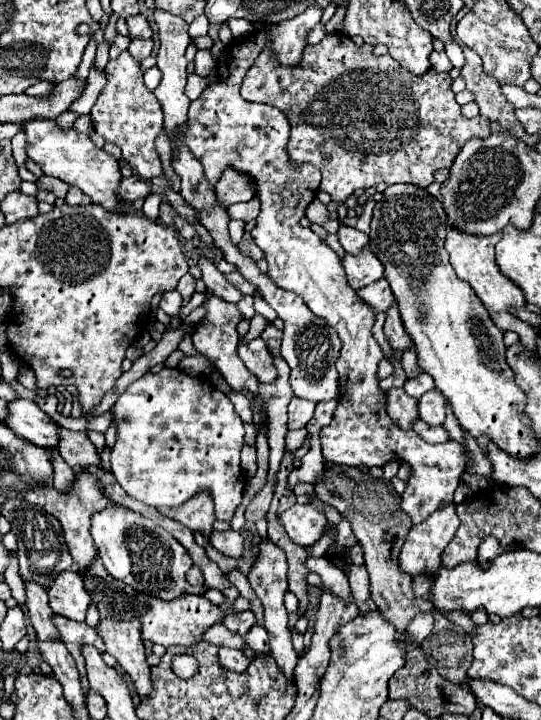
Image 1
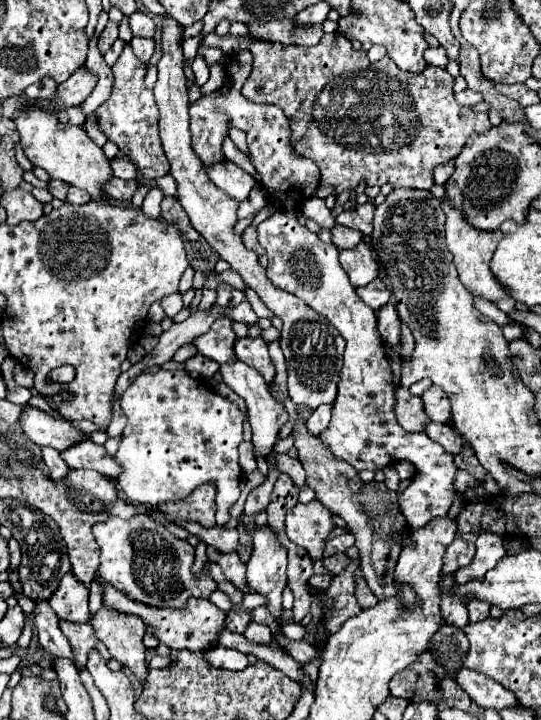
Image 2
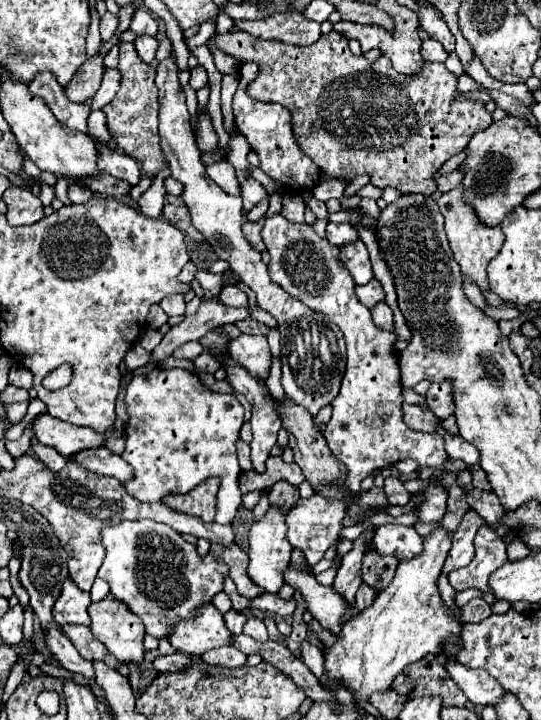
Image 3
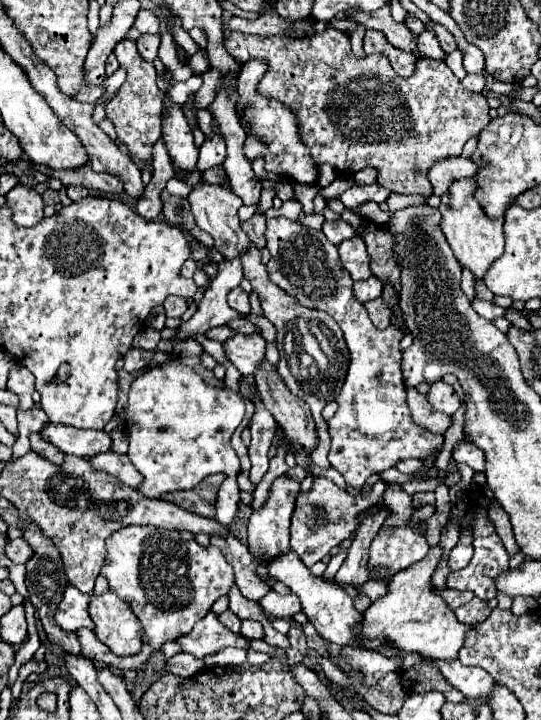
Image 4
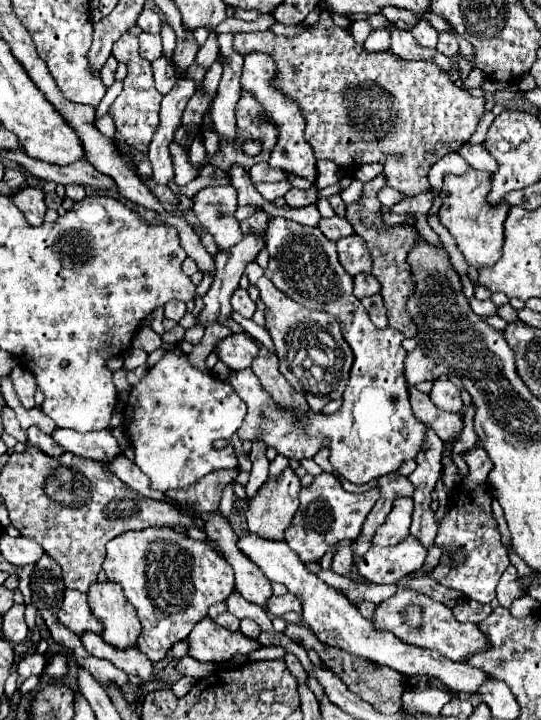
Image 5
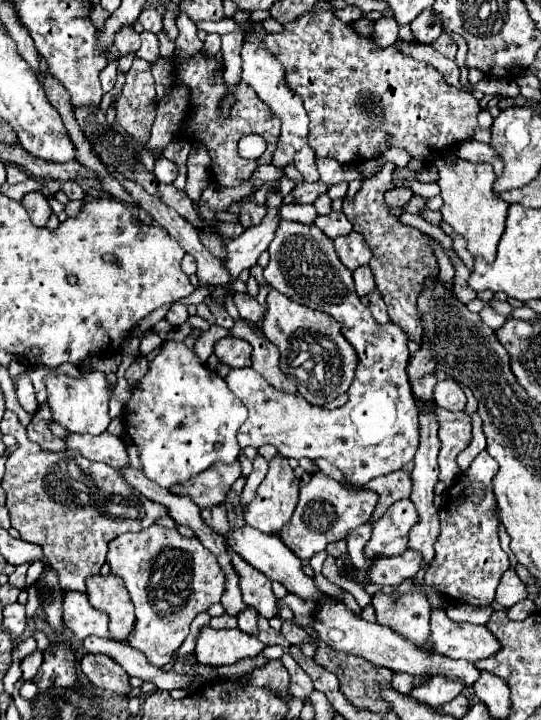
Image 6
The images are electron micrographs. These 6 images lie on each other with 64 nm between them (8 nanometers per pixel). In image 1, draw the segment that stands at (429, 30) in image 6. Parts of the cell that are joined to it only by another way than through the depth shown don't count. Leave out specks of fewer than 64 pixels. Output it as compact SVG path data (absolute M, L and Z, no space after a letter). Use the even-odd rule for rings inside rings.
M432 52L430 62L432 62L432 68L436 72L450 72L452 70L452 62L448 60L446 52Z

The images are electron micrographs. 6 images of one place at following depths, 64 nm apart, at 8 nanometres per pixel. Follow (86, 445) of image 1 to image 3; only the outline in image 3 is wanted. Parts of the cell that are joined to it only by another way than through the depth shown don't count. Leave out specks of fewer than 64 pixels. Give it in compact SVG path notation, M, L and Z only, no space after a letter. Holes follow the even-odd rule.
M86 448L84 452L76 452L76 456L70 456L68 460L76 460L76 464L102 474L102 476L112 476L118 478L120 482L132 478L132 468L120 458L114 456L108 448Z

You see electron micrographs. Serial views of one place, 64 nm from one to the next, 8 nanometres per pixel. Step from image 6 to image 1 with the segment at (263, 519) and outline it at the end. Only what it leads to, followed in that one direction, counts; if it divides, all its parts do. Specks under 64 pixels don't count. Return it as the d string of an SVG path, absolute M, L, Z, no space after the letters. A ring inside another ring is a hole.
M262 542L258 562L248 572L248 582L250 582L252 590L256 592L256 596L262 600L262 606L264 606L264 628L268 630L268 636L270 636L270 656L276 660L276 664L284 672L284 676L288 676L288 680L292 680L292 684L294 684L296 682L294 668L296 668L298 654L292 646L292 632L290 632L290 626L288 626L288 612L284 608L284 594L288 592L286 572L288 572L288 562L286 562L284 550L280 550L272 542Z

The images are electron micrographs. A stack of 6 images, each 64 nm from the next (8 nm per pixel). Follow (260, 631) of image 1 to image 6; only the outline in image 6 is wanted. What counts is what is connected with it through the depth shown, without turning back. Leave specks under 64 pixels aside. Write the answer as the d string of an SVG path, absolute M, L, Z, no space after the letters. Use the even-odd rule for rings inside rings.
M248 608L244 612L238 614L238 628L250 636L256 636L258 634L258 626L256 626L256 616L258 612L254 608Z

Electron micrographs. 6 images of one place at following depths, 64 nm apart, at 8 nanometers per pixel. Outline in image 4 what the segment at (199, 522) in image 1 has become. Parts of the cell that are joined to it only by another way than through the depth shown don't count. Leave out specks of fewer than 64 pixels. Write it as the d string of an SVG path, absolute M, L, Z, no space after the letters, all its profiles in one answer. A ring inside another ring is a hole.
M212 474L212 476L204 478L196 488L190 488L184 492L170 492L170 494L164 494L162 498L172 504L178 504L180 508L184 508L192 514L200 514L204 518L214 518L216 492L218 492L222 480L224 480L224 474Z

